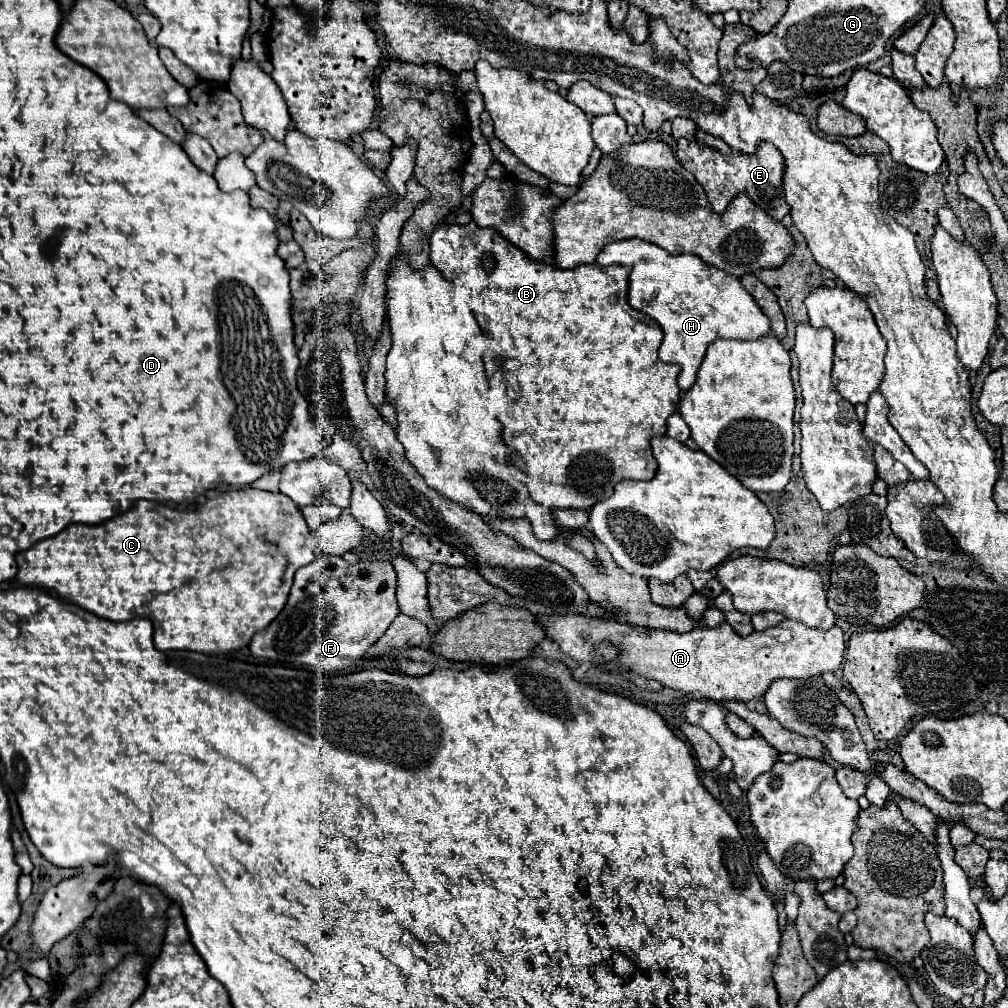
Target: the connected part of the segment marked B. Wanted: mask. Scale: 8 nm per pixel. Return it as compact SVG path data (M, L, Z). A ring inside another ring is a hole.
M473 219L467 225L449 225L439 227L431 243L431 263L441 269L441 275L449 279L449 283L461 283L465 287L463 297L477 321L477 327L481 329L481 361L485 363L485 373L489 379L489 391L483 401L483 415L489 417L489 423L501 425L503 443L507 443L509 449L509 467L523 471L529 477L529 493L537 503L543 503L545 507L557 507L557 509L591 509L601 499L607 499L613 493L615 483L621 479L653 479L657 463L651 457L651 445L649 439L655 435L665 435L667 429L667 417L677 411L679 407L679 387L677 387L677 375L681 367L659 363L657 349L663 339L663 331L657 325L657 321L649 319L647 315L633 311L627 303L627 277L631 267L625 265L609 265L609 267L597 267L597 265L579 265L575 269L559 269L549 263L537 263L529 259L519 247L509 243L507 239L501 239L497 231L489 231L485 227L477 227ZM485 253L495 255L495 269L491 275L487 275L481 267L481 257Z

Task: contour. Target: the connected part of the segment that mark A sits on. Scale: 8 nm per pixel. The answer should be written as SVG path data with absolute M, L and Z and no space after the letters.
M543 615L537 617L537 623L543 627L545 635L559 645L563 653L573 657L575 661L589 661L593 665L599 665L593 651L597 649L599 641L609 641L613 647L621 647L621 655L617 655L617 667L619 671L633 671L635 675L645 675L647 679L655 679L665 687L689 693L693 697L707 697L713 701L741 701L747 703L751 699L763 697L771 681L789 677L789 679L801 679L801 677L819 677L825 671L837 671L843 663L845 653L845 637L841 627L831 627L827 631L811 629L799 621L781 621L777 627L771 627L769 631L753 631L751 635L735 635L733 627L727 623L721 623L715 629L709 627L697 627L689 633L675 633L669 629L653 629L645 625L623 625L615 619L605 617L589 617L589 615Z

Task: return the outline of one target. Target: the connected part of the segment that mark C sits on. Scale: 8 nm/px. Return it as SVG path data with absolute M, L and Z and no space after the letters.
M253 487L223 491L223 493L215 495L213 499L207 499L203 505L193 507L191 511L179 511L175 507L167 507L167 505L161 505L161 503L149 503L149 501L139 499L129 511L123 511L109 521L103 521L103 523L97 523L97 525L81 525L81 523L69 525L67 529L63 529L55 537L39 541L31 549L15 555L15 561L19 565L17 579L23 585L55 591L63 599L75 601L83 609L95 613L97 617L105 617L109 621L129 621L129 619L145 617L153 623L153 629L155 629L153 641L155 641L155 647L159 651L189 649L189 651L203 651L203 653L225 653L225 651L235 651L235 649L245 647L257 631L265 629L281 613L281 609L287 603L287 595L289 595L289 589L293 585L295 571L299 567L311 563L313 559L315 559L313 533L311 533L311 529L305 521L305 515L301 513L301 509L289 497L285 497L281 493L259 491L259 489L253 489Z

